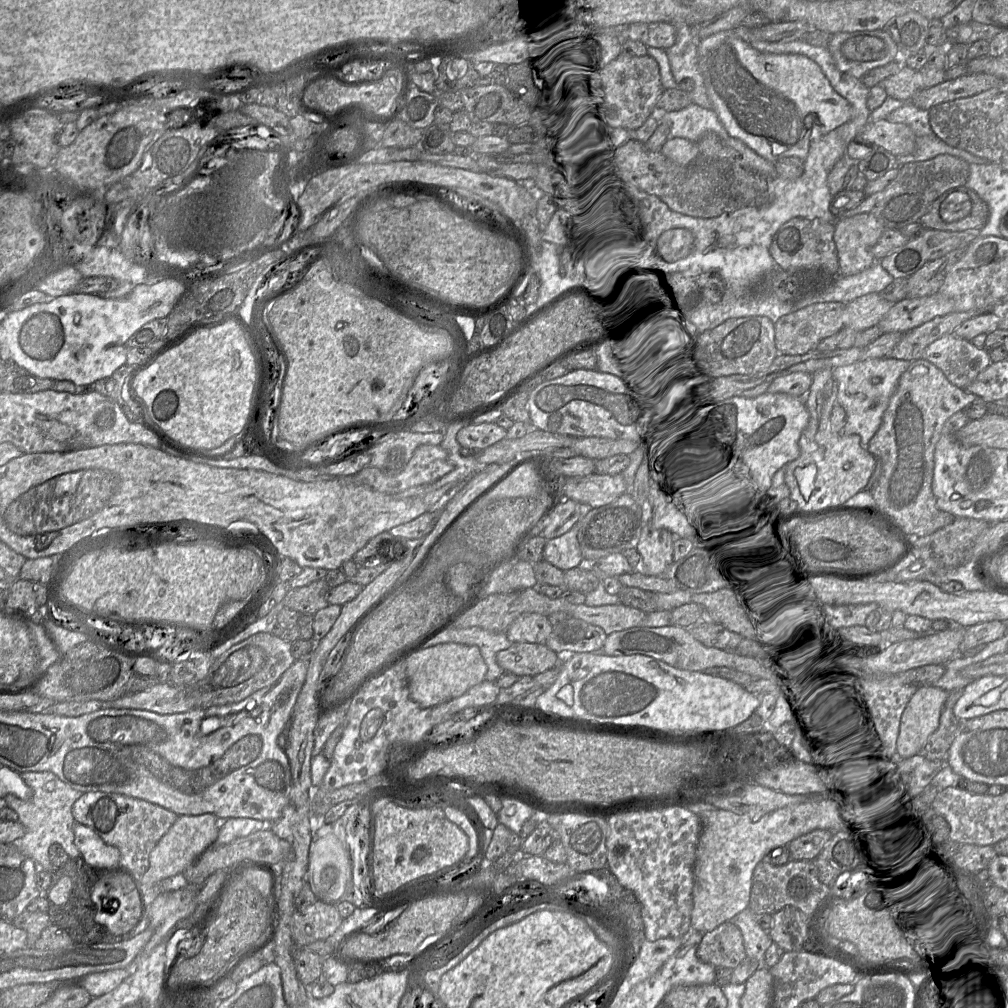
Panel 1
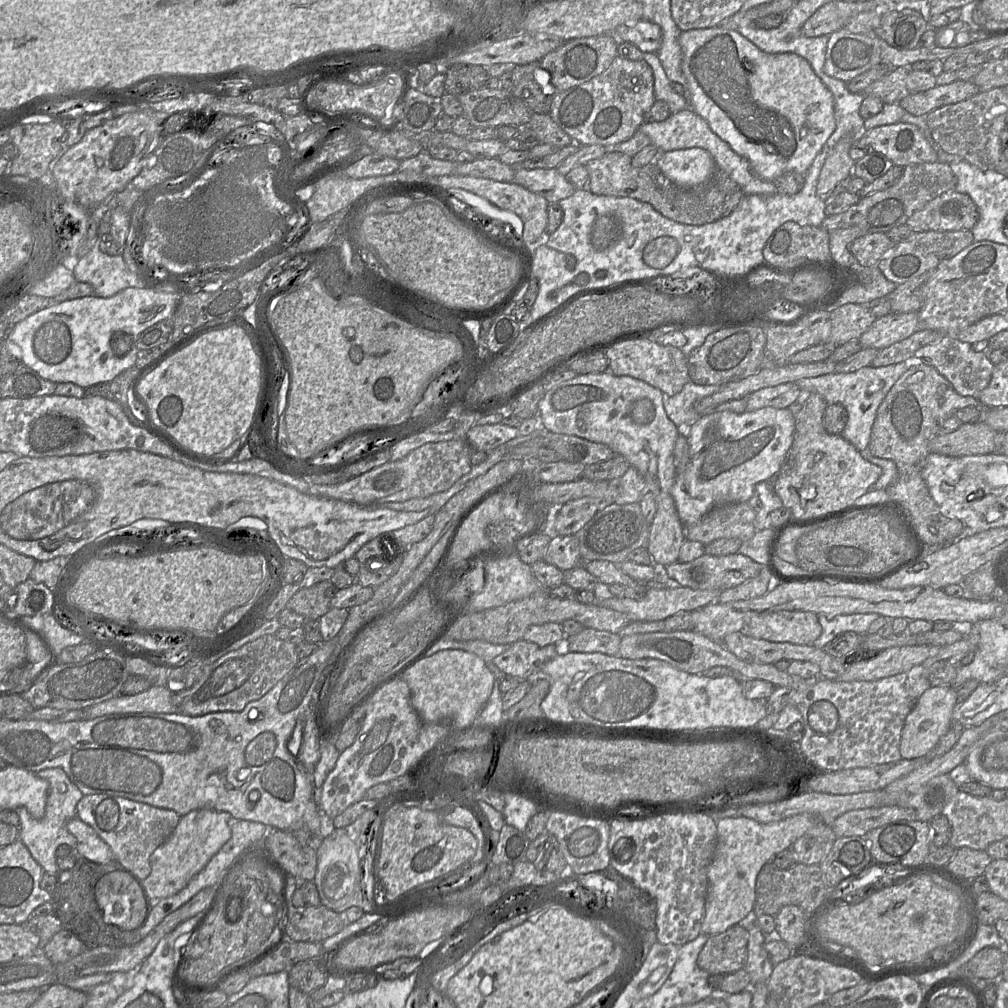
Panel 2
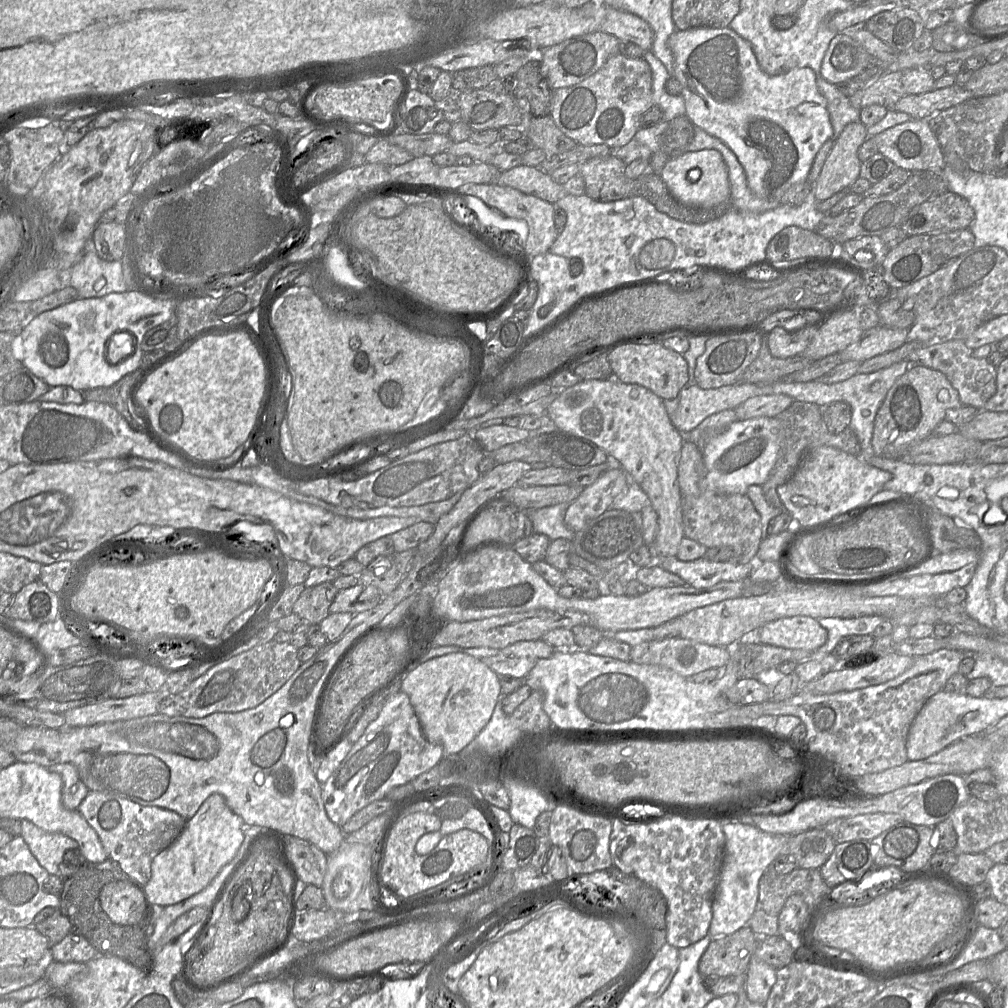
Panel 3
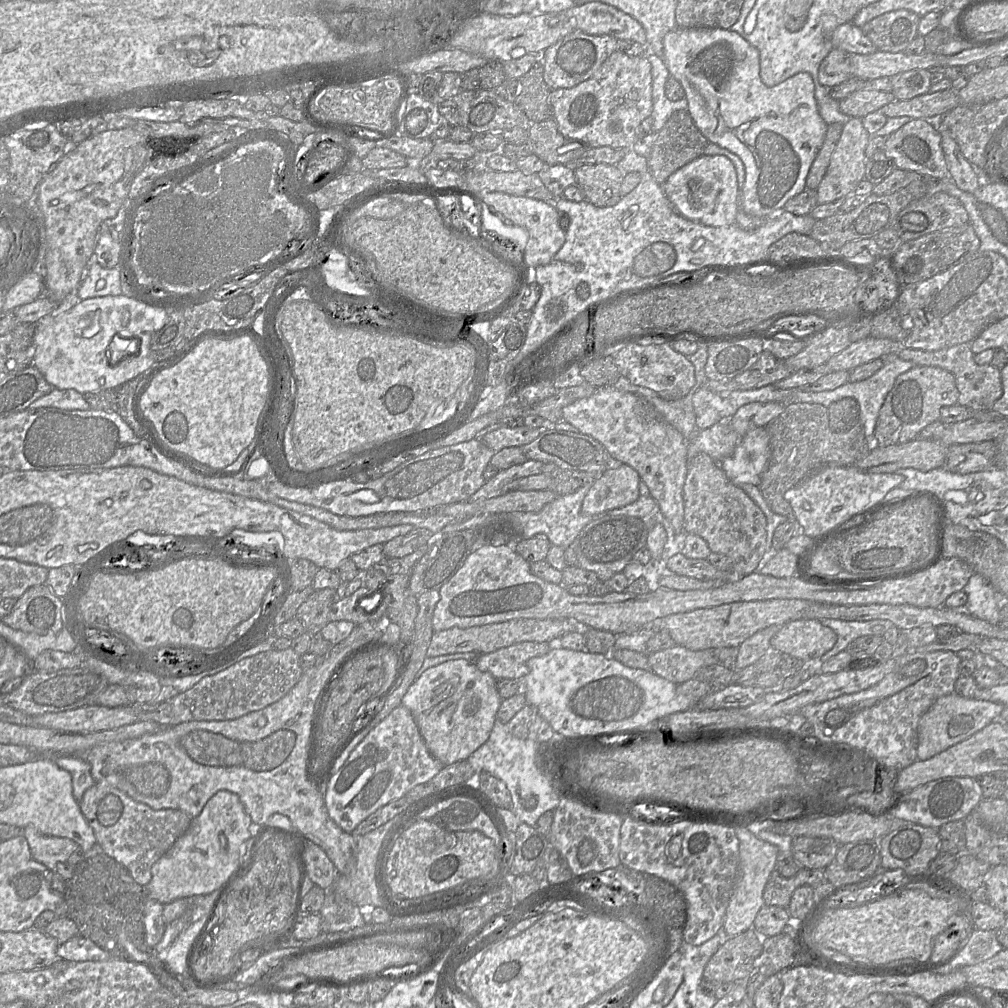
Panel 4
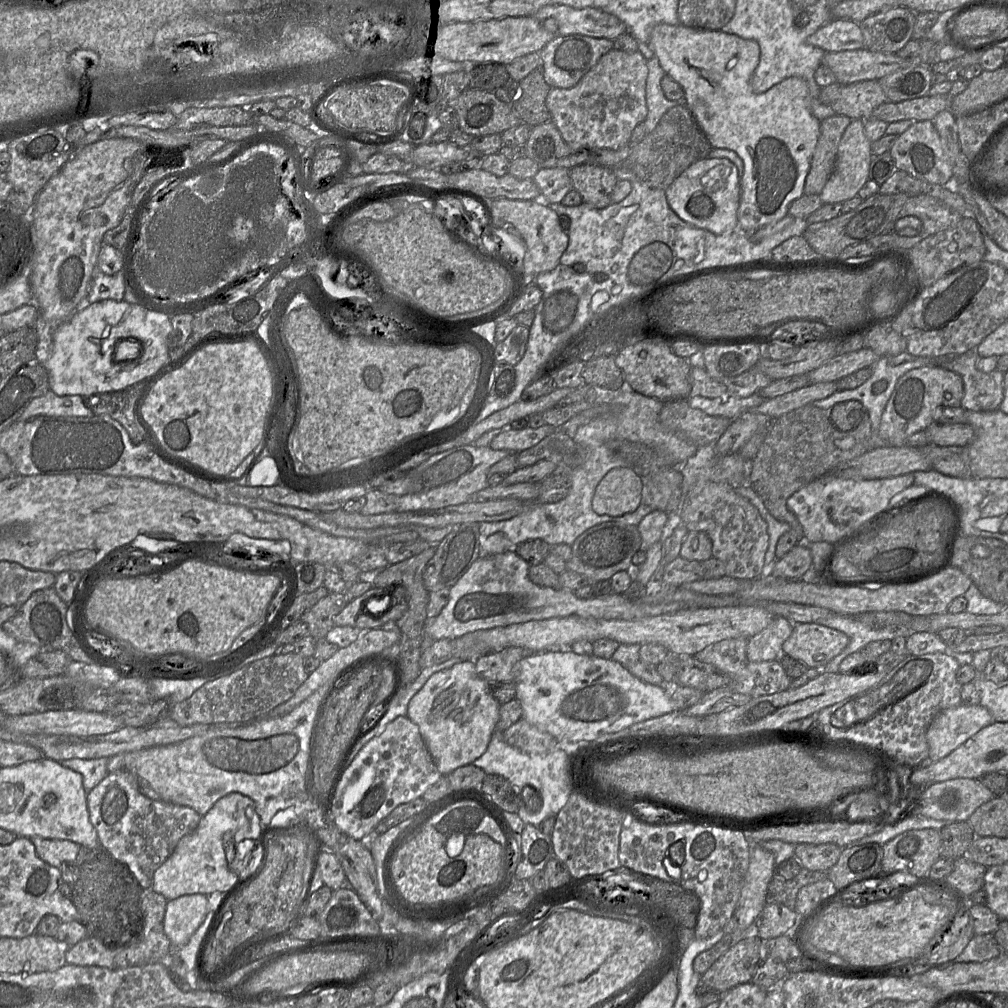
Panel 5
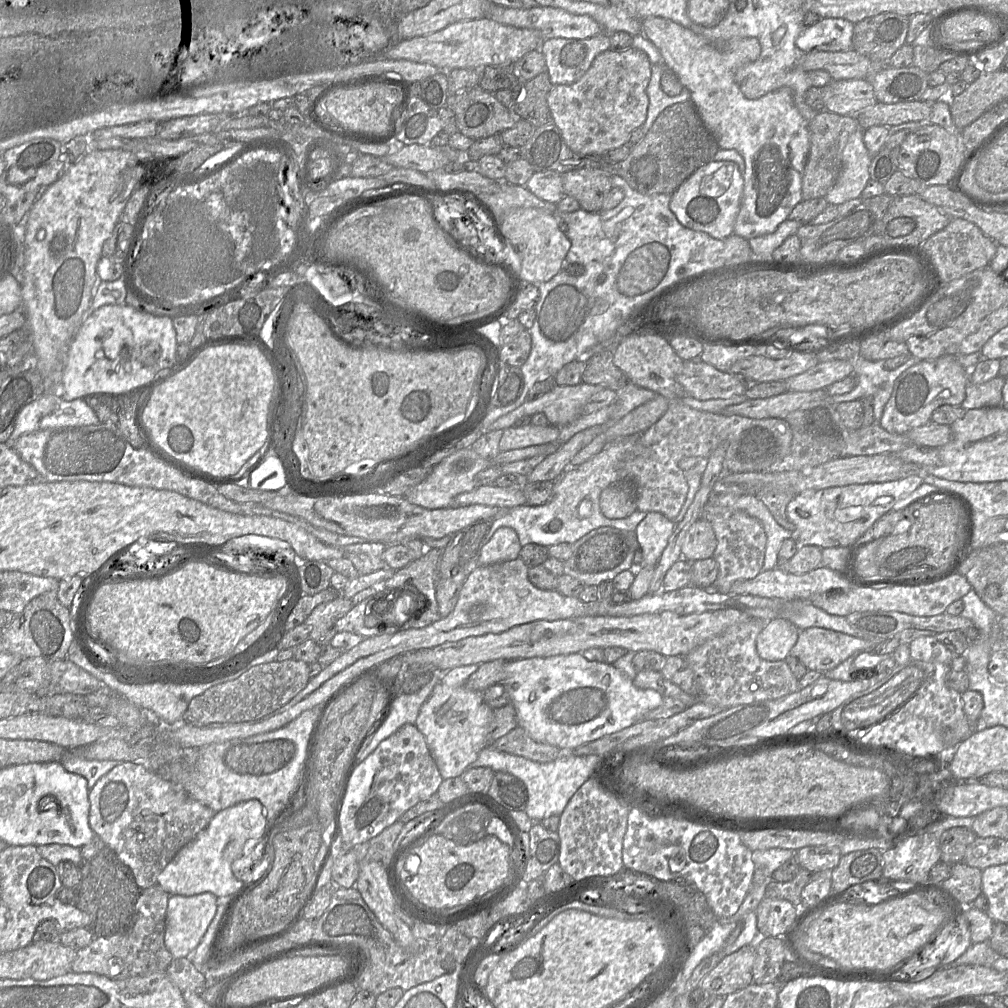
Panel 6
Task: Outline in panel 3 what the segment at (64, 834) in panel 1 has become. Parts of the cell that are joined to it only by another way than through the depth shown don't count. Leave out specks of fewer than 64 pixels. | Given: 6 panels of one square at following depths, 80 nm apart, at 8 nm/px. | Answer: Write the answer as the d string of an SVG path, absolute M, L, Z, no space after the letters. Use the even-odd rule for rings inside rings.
M58 763L47 769L59 774L62 778L61 801L63 806L68 810L77 810L89 789L80 779L76 767L70 763ZM26 819L21 820L20 836L50 875L59 875L59 864L64 861L65 852L78 848L78 843L72 838L60 833L46 832Z

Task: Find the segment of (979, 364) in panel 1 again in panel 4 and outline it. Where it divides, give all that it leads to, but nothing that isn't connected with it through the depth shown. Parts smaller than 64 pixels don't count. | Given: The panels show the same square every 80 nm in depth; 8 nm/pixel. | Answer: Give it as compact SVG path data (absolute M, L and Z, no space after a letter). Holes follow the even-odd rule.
M958 344L937 351L925 351L901 348L897 352L901 360L913 362L916 366L934 366L949 371L955 377L955 384L959 391L957 404L976 411L989 411L993 404L1002 396L1000 369L991 364L979 365L974 360L974 353L970 344Z

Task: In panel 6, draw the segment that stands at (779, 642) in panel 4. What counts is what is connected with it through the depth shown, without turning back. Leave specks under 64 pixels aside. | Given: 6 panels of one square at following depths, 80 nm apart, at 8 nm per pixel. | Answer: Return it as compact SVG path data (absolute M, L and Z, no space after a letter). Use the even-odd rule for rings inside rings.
M810 627L799 631L798 639L790 654L797 657L809 669L819 672L832 670L856 652L872 651L874 644L865 639L841 632Z

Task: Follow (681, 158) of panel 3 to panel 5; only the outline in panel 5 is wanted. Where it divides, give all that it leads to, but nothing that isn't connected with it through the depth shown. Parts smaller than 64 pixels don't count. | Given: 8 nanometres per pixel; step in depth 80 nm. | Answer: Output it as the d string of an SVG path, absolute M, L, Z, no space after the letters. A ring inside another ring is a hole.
M704 158L691 164L666 189L667 202L683 221L714 234L727 234L738 230L740 178L736 165L727 158Z

